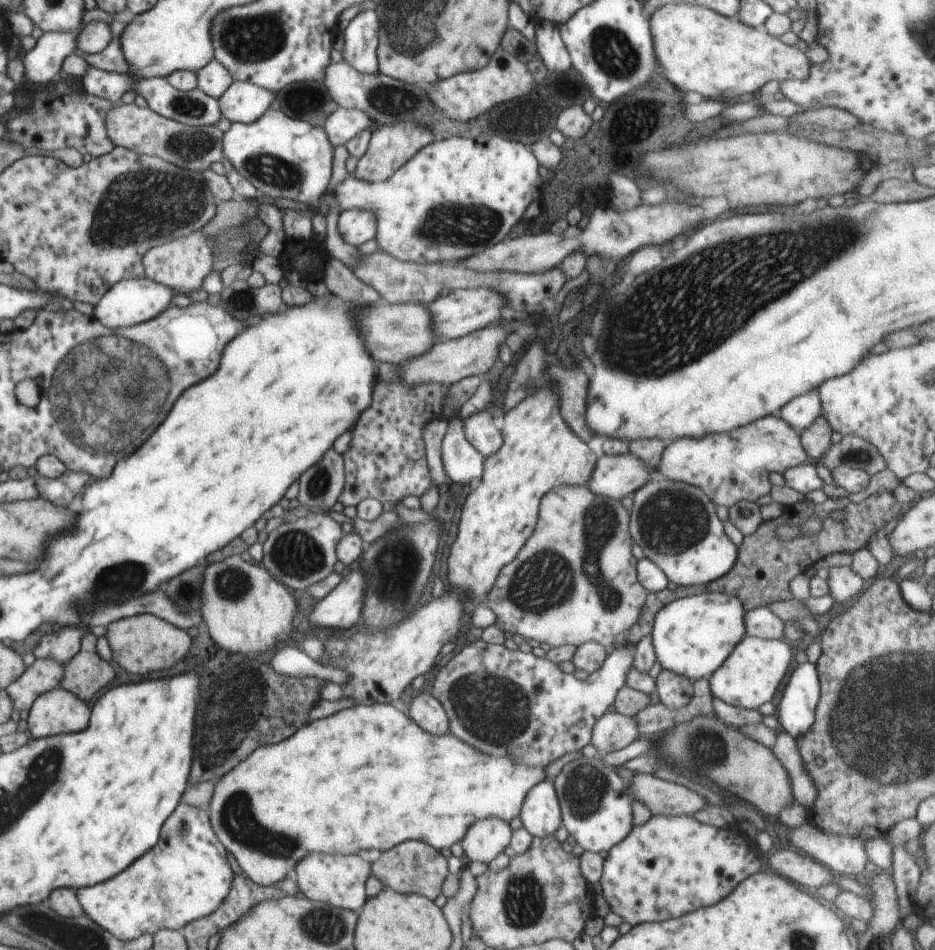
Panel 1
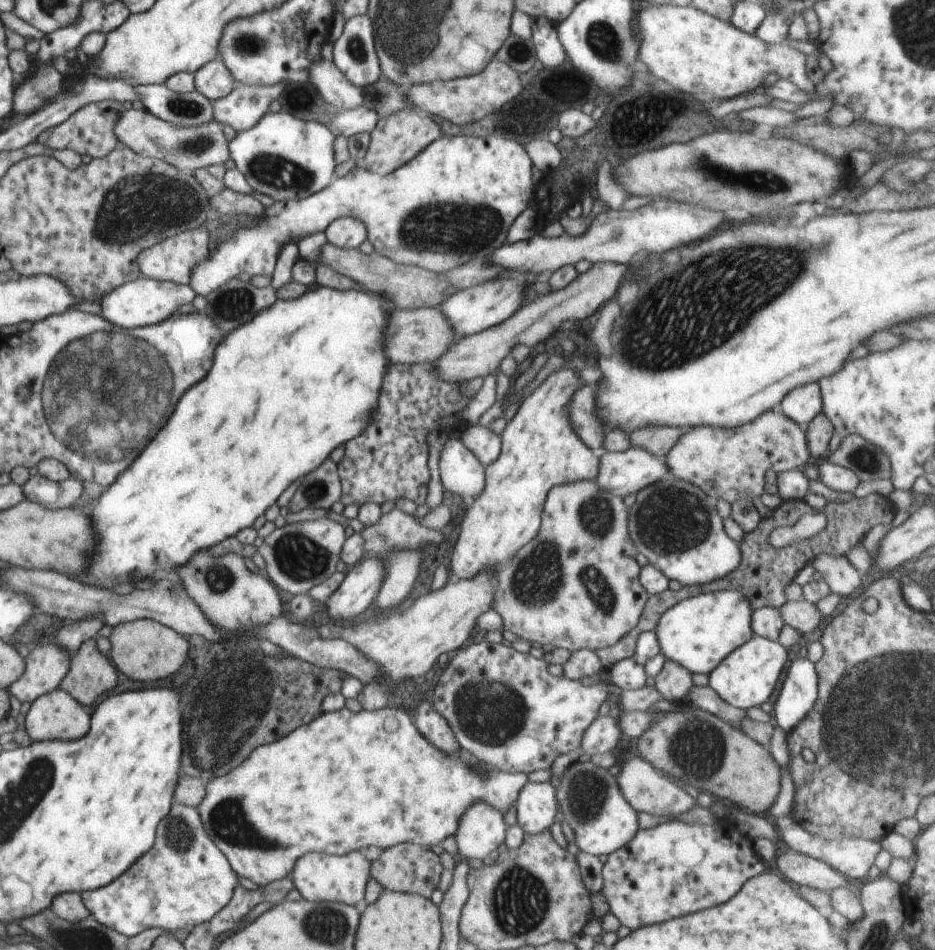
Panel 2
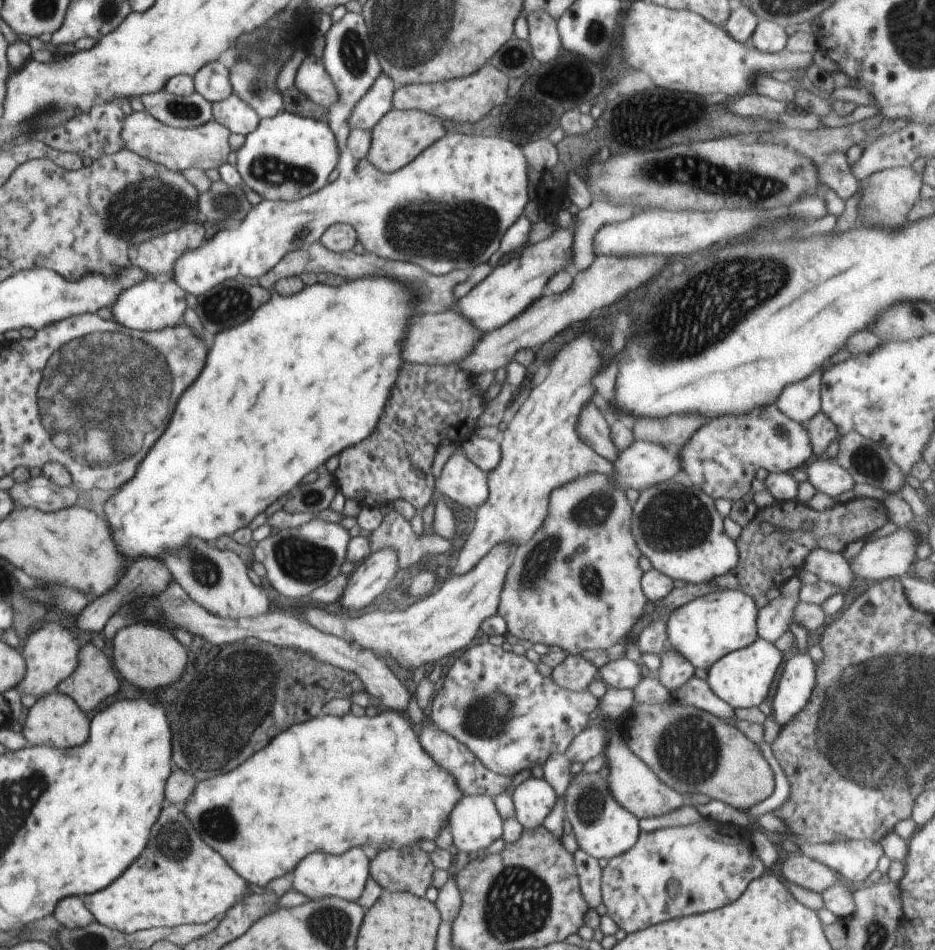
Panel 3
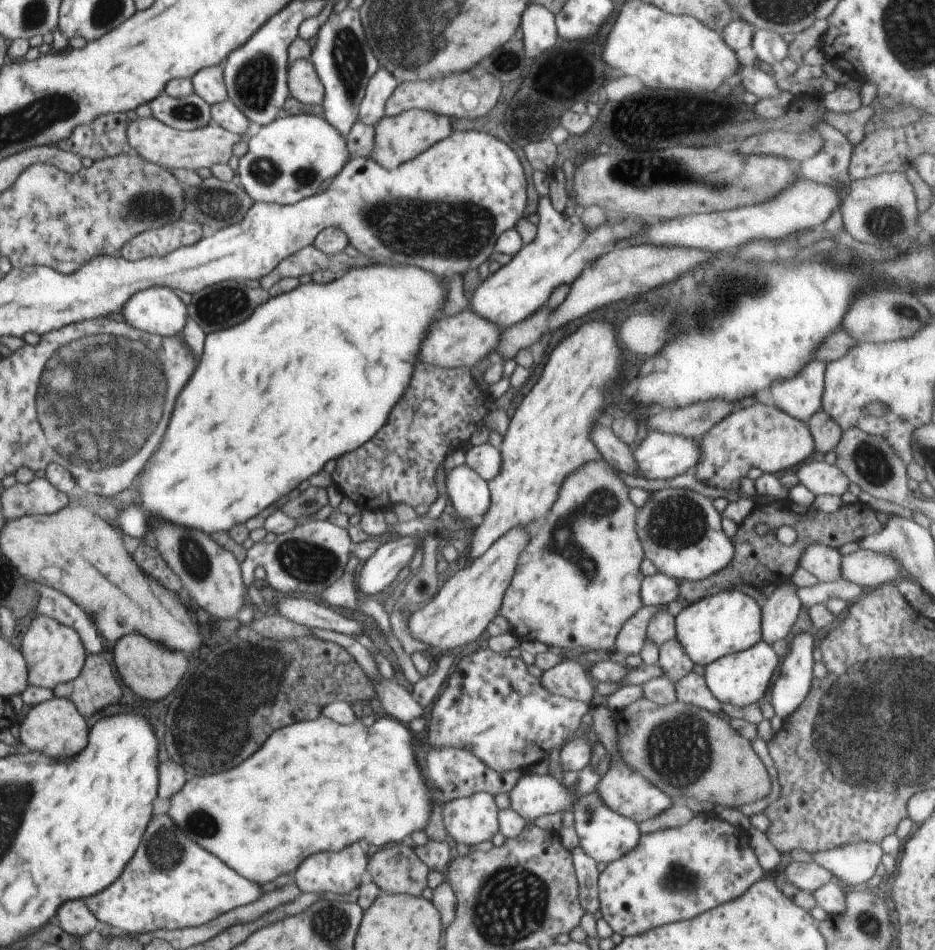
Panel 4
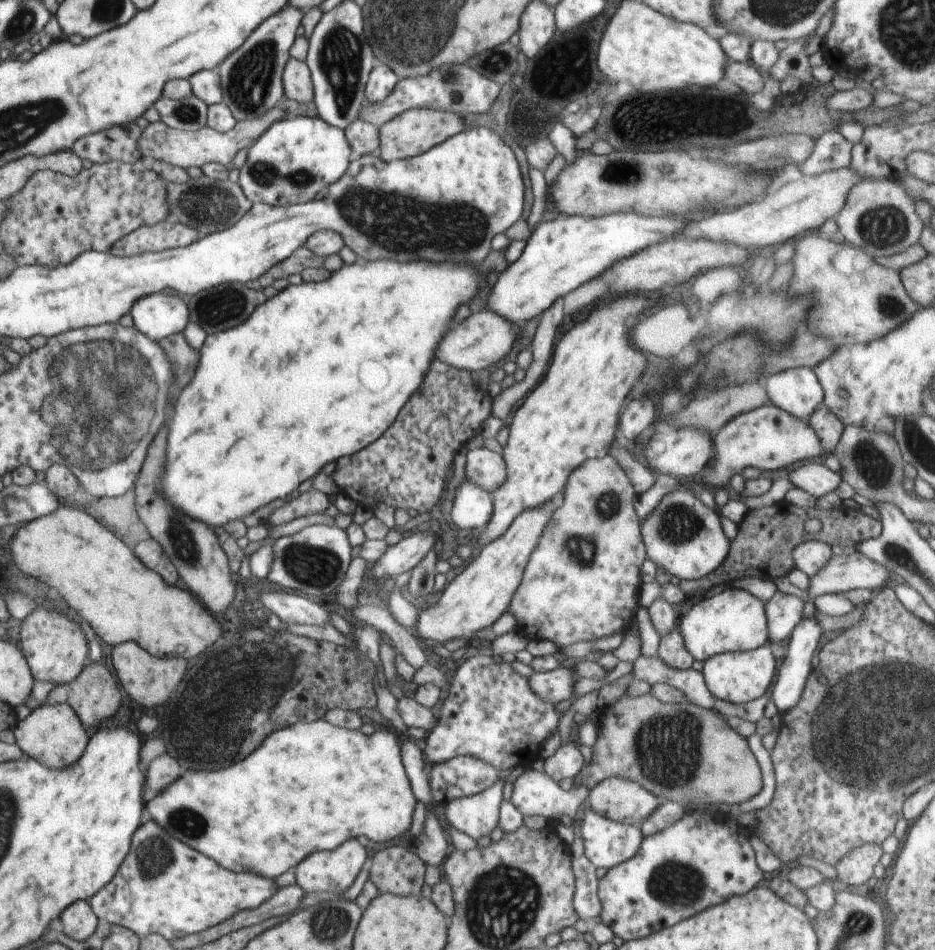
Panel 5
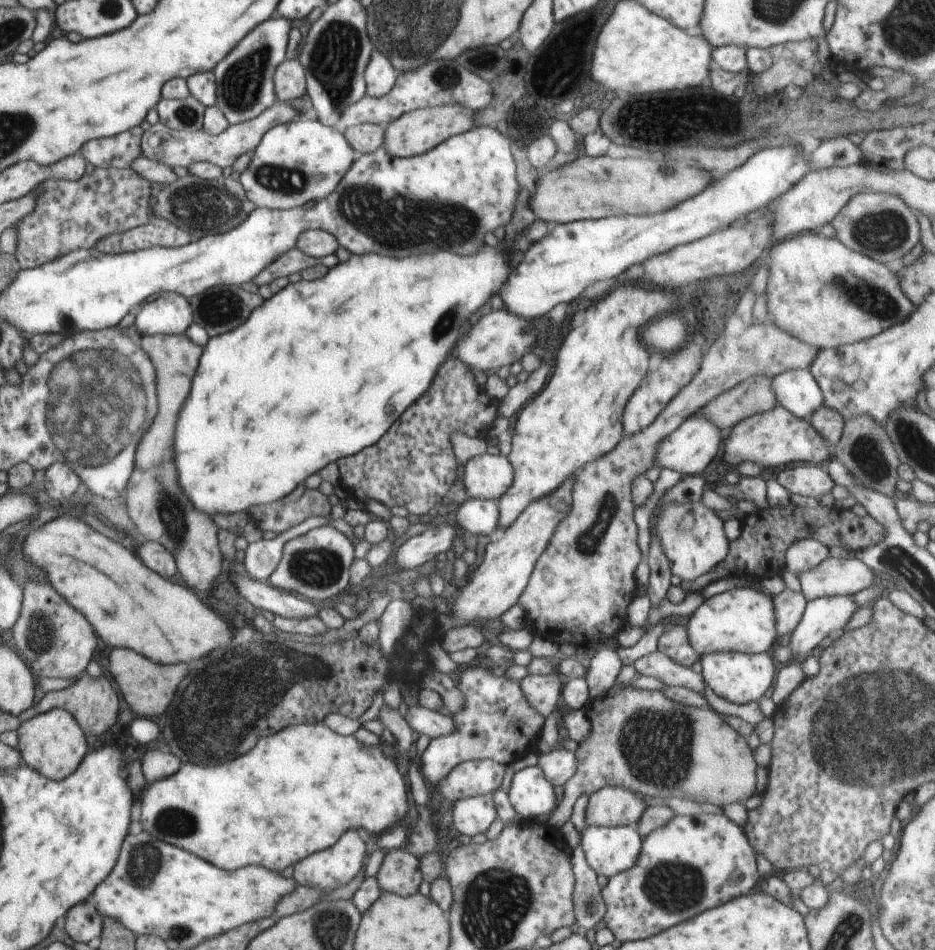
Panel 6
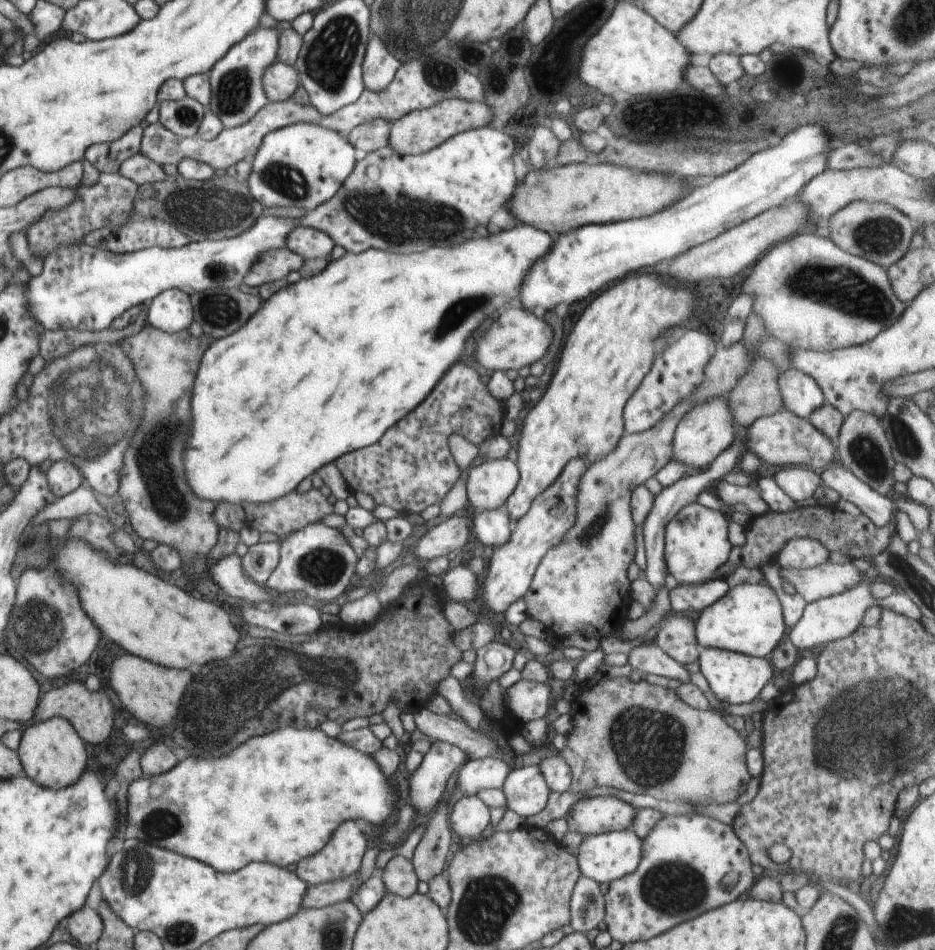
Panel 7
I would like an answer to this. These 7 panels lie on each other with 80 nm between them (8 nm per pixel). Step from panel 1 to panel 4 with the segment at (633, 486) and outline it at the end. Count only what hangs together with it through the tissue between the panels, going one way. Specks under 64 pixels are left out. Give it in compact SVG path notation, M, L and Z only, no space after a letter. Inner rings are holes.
M650 431L640 447L633 447L633 450L638 465L634 476L650 480L680 476L695 468L701 459L696 439L660 431Z

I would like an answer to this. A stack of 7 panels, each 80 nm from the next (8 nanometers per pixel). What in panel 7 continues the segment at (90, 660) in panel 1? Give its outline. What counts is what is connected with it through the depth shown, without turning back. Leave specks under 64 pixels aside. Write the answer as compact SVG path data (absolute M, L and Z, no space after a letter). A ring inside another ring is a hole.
M78 680L63 685L54 687L42 696L42 700L38 703L35 710L35 716L32 718L32 723L41 723L51 719L52 717L62 717L67 720L78 733L78 736L88 744L100 744L104 742L110 734L114 724L114 706L103 692L103 688L90 693L86 689L85 684L81 684Z

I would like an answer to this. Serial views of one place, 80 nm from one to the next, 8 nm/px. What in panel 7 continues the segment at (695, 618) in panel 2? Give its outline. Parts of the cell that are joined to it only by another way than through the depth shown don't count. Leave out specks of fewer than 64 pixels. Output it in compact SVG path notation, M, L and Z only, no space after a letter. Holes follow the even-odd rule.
M758 583L729 588L720 600L702 611L695 631L701 648L726 649L748 656L770 658L786 627L779 596L770 586Z

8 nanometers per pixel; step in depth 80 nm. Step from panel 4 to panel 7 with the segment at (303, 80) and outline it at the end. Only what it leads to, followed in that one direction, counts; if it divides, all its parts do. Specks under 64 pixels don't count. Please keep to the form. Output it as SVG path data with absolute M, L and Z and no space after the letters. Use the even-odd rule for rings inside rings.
M274 62L261 76L261 83L269 102L285 101L289 99L298 87L299 76L295 67Z

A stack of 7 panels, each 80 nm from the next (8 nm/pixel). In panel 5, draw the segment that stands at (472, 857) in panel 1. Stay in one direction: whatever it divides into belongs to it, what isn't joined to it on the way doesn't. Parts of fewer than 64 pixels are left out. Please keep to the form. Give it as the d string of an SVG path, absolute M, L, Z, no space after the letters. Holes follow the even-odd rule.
M517 766L500 771L500 778L484 792L451 800L441 808L441 814L451 827L468 834L476 841L489 836L499 824L499 806L505 779Z

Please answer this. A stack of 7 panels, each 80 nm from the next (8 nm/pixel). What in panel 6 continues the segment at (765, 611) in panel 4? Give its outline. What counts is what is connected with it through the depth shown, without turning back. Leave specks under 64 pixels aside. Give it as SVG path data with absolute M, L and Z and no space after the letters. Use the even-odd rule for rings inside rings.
M782 589L773 598L779 636L790 634L798 626L804 614L807 600L800 591Z

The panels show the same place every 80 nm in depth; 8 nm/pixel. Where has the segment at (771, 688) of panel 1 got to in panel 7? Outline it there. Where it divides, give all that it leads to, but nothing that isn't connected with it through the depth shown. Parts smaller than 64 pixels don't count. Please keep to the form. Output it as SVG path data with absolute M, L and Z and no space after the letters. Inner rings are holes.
M701 648L700 651L697 660L700 672L717 698L730 704L750 704L777 671L769 658L758 658L719 648Z

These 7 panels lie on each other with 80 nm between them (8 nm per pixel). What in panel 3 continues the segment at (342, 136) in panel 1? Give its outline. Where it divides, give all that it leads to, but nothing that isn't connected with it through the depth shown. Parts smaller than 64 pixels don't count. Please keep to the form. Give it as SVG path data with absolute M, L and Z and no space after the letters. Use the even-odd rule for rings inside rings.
M382 72L359 103L349 118L350 130L363 128L371 131L376 123L390 110L392 97L397 89L395 82Z

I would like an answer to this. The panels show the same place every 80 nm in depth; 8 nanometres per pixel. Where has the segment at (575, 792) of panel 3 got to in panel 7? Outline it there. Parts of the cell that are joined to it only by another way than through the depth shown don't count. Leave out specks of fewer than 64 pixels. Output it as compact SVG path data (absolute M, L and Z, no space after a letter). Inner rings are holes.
M632 828L625 831L612 831L583 839L576 857L579 871L598 884L610 884L633 873L641 859L641 840Z

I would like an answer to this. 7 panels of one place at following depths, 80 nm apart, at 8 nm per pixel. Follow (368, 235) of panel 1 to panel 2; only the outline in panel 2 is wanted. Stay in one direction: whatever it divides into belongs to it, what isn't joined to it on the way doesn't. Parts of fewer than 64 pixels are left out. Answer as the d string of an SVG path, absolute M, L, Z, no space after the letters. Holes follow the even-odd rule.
M340 217L324 231L327 242L341 249L358 249L367 239L363 221L351 217Z

